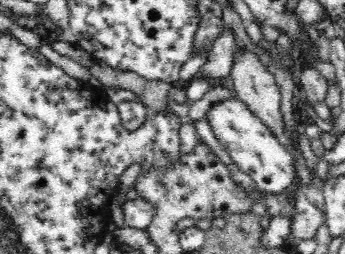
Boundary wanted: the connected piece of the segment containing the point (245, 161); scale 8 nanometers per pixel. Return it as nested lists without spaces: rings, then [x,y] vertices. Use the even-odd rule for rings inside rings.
[[[234,94],[218,98],[209,103],[208,109],[204,111],[204,117],[208,119],[212,133],[224,146],[231,159],[252,177],[260,190],[268,194],[280,194],[290,188],[290,183],[296,176],[292,153],[280,144],[264,122],[252,113],[247,102]]]

